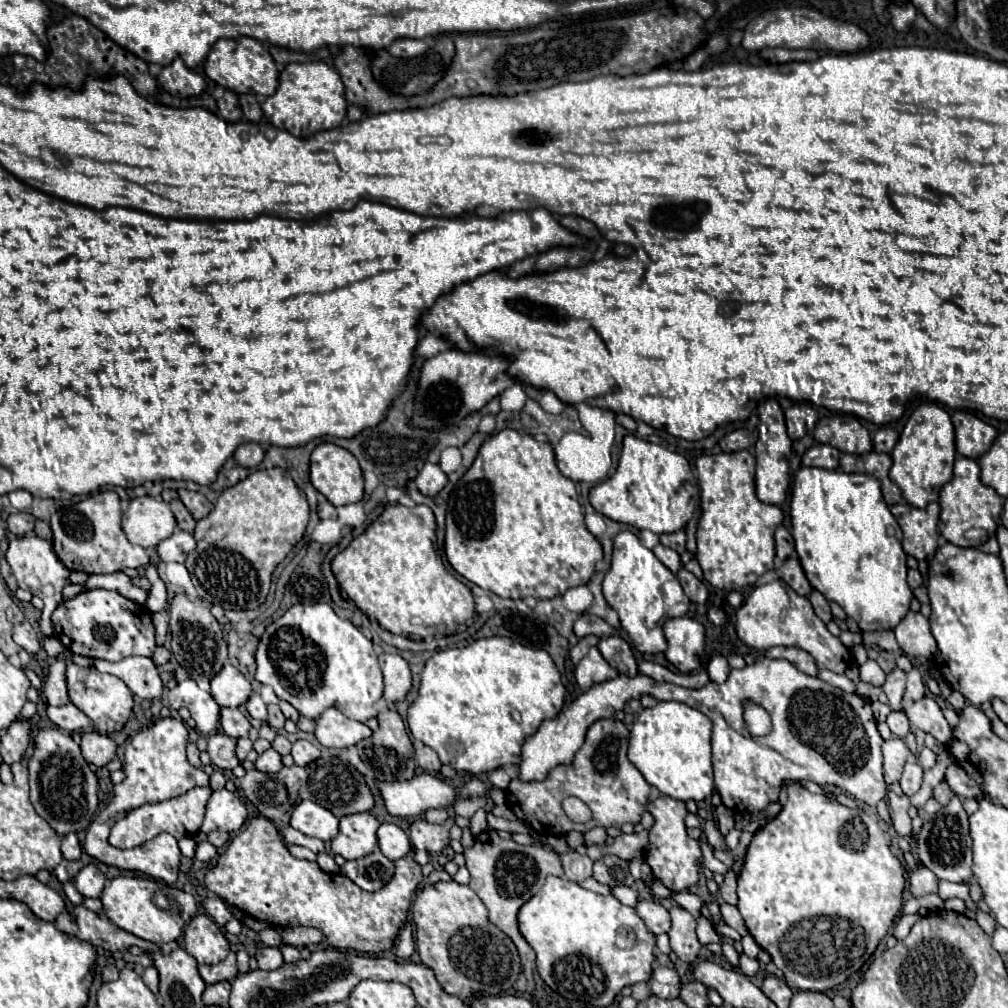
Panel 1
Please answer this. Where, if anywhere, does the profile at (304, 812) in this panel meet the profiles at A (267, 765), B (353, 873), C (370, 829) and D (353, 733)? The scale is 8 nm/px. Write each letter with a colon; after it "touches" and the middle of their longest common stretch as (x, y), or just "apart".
A: apart
B: apart
C: touches (338, 830)
D: apart

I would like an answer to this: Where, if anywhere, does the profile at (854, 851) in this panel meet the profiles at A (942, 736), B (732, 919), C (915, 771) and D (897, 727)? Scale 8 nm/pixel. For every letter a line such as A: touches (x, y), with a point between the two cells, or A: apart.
A: apart
B: touches (742, 918)
C: apart
D: apart

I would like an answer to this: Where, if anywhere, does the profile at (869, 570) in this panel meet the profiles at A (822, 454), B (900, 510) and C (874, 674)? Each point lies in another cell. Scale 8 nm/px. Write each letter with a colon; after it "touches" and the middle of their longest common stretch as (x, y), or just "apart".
A: touches (820, 467)
B: touches (899, 527)
C: apart

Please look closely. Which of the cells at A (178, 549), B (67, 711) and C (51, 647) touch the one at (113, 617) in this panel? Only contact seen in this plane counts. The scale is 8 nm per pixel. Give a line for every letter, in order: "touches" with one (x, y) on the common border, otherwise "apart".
A: apart
B: apart
C: touches (60, 642)

